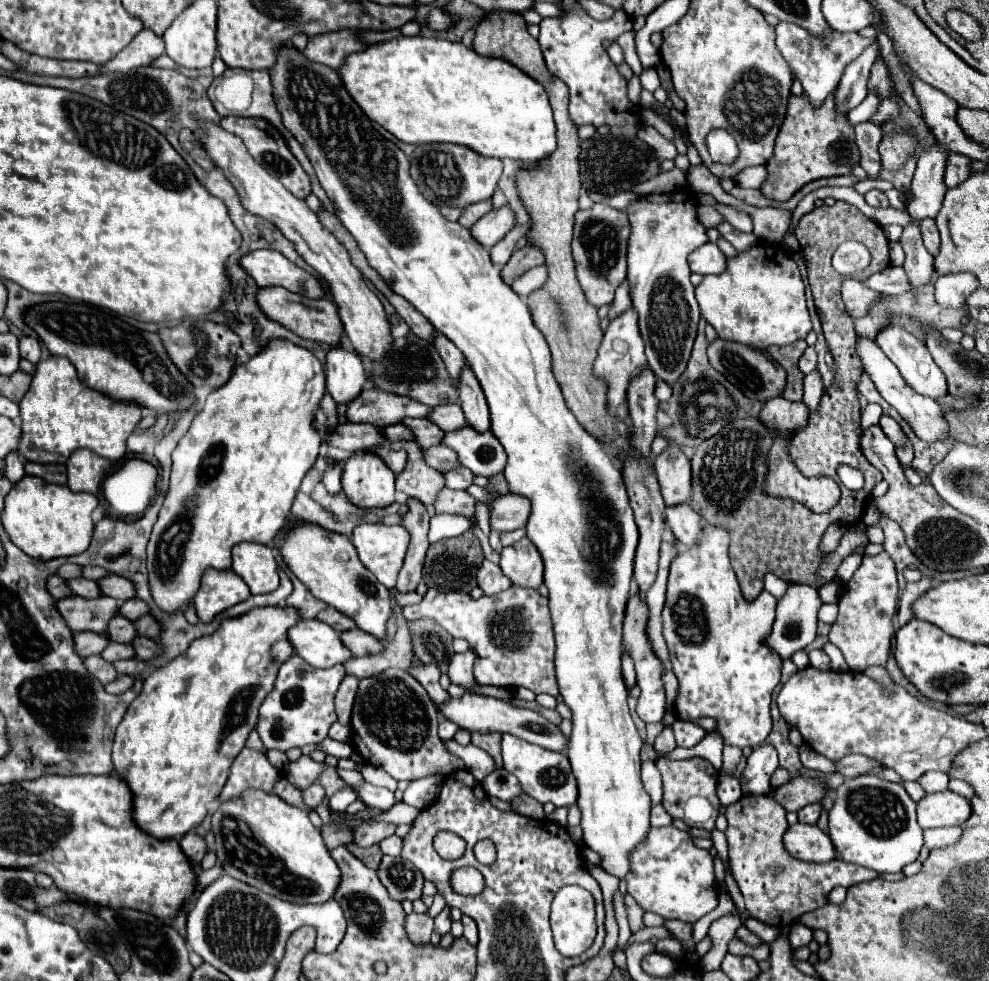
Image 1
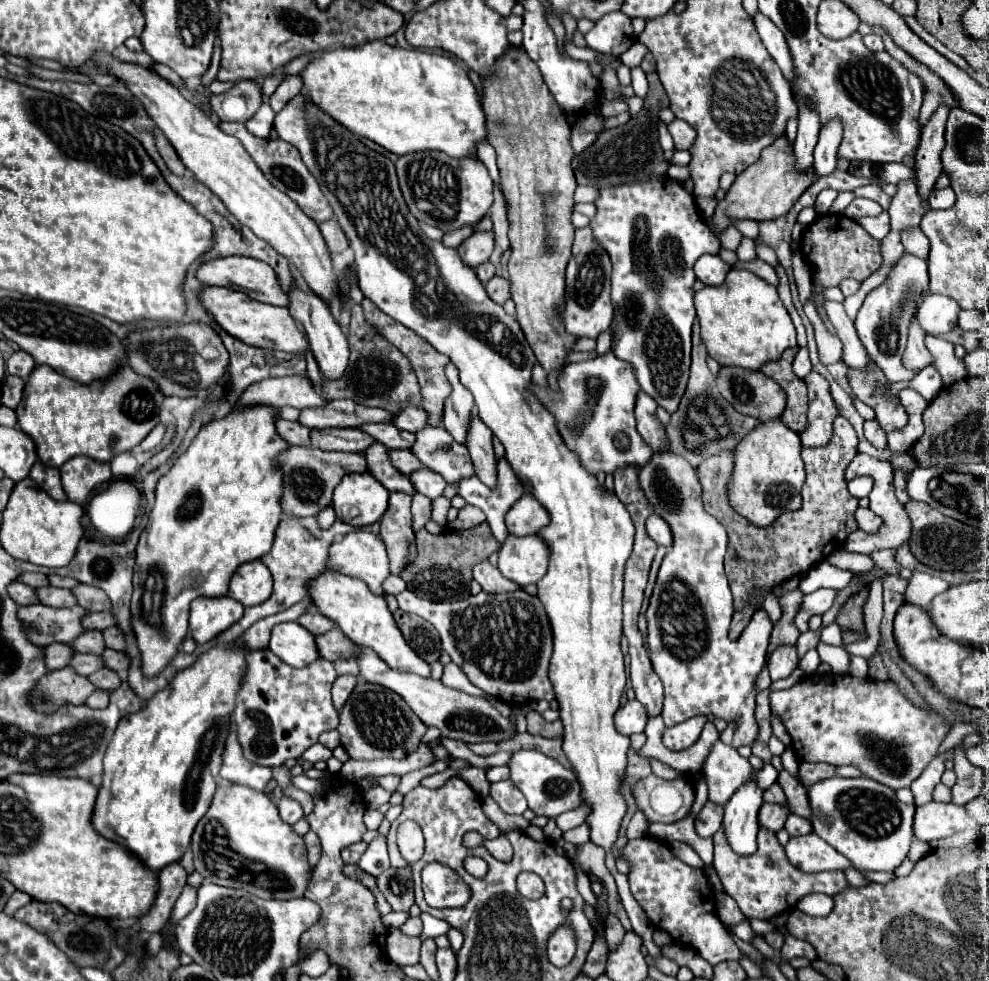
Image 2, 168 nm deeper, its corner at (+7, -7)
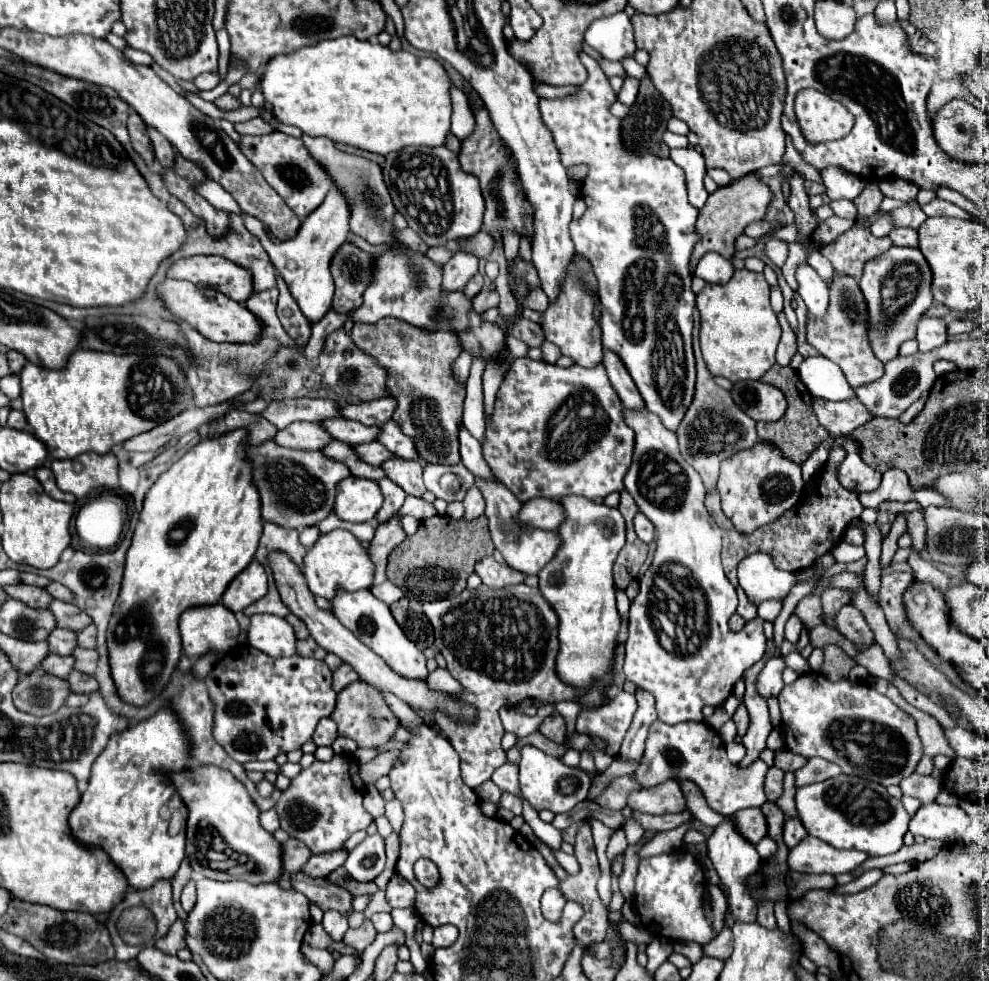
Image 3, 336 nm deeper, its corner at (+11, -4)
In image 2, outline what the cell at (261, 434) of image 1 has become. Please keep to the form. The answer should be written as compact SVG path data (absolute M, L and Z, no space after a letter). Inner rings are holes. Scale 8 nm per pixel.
M258 405L258 407L240 409L240 411L234 409L226 417L210 421L208 425L204 425L200 429L200 433L196 435L192 445L186 449L186 453L182 453L176 459L176 463L170 467L170 471L164 477L160 477L160 481L156 485L156 501L154 501L154 507L152 507L152 511L148 515L148 527L140 535L140 541L138 541L138 547L136 547L136 565L134 565L134 589L136 591L132 593L132 601L130 601L130 625L132 625L134 637L136 637L136 647L138 647L140 657L142 657L142 673L144 673L144 677L156 677L160 671L164 671L164 667L178 653L178 647L182 645L182 641L184 641L184 637L188 633L188 607L190 607L190 603L194 599L198 599L198 597L224 597L228 593L228 583L230 583L234 571L242 563L260 559L264 553L270 551L274 531L276 531L276 527L280 523L280 517L282 517L282 507L280 507L282 475L280 475L278 455L288 445L276 433L274 419L276 419L276 409L274 407Z

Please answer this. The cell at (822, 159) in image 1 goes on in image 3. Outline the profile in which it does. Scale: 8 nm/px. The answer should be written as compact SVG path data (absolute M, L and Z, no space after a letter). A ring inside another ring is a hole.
M748 174L740 180L730 182L728 186L718 188L714 194L710 194L704 208L700 210L700 216L696 222L696 228L702 236L702 240L700 240L700 244L696 244L696 248L692 252L692 272L694 272L694 266L698 264L698 260L706 252L718 252L720 256L730 258L734 254L736 236L740 236L748 224L762 220L768 212L770 202L772 202L772 190L760 180L758 174Z

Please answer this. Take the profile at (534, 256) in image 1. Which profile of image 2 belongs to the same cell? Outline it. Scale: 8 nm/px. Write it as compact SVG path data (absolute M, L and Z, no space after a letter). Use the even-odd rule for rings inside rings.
M492 277L488 283L486 283L486 293L488 297L502 305L504 301L510 299L510 281L508 279L502 279L502 277Z

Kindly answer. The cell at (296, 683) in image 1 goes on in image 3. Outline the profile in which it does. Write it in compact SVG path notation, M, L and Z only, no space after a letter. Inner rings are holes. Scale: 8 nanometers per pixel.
M240 644L224 654L206 676L206 686L212 702L216 704L214 738L240 764L250 760L274 760L282 752L300 748L312 738L316 724L322 718L330 718L336 704L336 692L332 692L332 672L324 660L302 656L272 658L248 644Z

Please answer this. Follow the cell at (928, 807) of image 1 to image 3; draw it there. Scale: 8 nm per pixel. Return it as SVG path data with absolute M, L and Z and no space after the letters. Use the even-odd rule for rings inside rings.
M936 802L922 804L910 820L910 832L914 836L938 838L942 842L956 840L970 824L968 814L960 806L940 806Z

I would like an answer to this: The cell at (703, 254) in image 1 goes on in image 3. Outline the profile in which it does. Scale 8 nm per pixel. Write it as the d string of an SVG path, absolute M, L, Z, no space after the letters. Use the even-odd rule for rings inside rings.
M708 252L706 256L700 258L694 276L706 280L706 282L714 282L714 284L726 284L734 274L734 268L730 264L730 260L722 258L716 252Z

